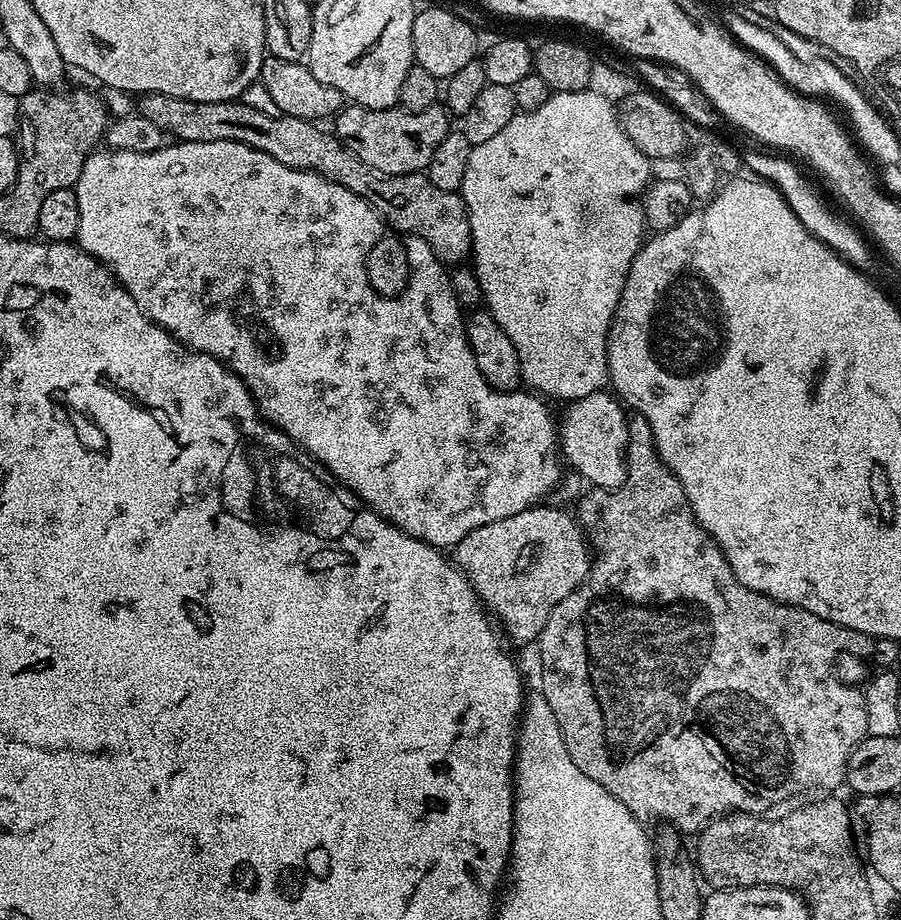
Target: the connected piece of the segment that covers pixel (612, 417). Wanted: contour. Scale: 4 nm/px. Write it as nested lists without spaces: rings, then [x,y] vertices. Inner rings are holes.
[[[601,390],[581,400],[573,400],[565,408],[568,409],[565,410],[564,417],[559,417],[558,420],[558,448],[567,467],[569,464],[582,479],[589,480],[592,488],[609,490],[621,488],[624,485],[624,479],[628,476],[626,453],[628,451],[630,416],[625,405],[611,391]]]

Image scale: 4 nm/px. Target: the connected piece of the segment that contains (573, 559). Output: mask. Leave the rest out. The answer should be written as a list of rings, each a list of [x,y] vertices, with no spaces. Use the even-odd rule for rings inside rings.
[[[533,506],[518,514],[510,514],[510,518],[498,518],[498,522],[478,526],[478,530],[470,530],[470,534],[466,534],[454,549],[454,563],[471,582],[480,603],[495,617],[499,627],[505,628],[507,639],[517,640],[520,644],[539,641],[546,618],[550,618],[550,610],[554,610],[566,594],[587,581],[594,559],[579,519],[560,508],[544,507]]]

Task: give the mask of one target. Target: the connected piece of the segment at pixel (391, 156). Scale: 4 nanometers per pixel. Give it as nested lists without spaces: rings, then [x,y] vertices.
[[[349,103],[336,114],[332,130],[360,161],[380,173],[398,176],[427,169],[439,143],[451,131],[448,120],[449,113],[440,104],[418,112],[407,112],[399,107],[373,110]]]

